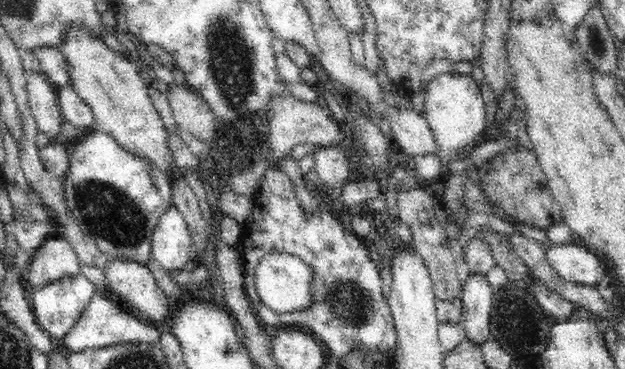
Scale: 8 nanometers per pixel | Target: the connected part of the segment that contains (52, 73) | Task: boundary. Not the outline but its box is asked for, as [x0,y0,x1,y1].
[32,48,71,88]

